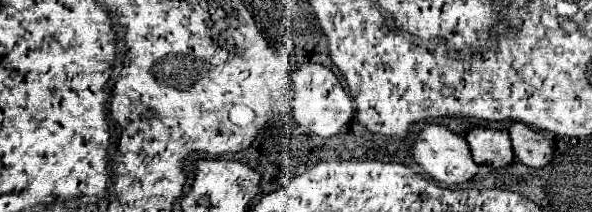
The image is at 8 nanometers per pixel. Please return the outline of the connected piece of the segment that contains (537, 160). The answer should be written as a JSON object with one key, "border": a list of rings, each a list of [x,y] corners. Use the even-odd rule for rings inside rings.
{"border":[[[515,121],[509,127],[509,135],[511,135],[511,143],[513,143],[513,153],[521,163],[537,169],[551,161],[553,149],[539,131]]]}

